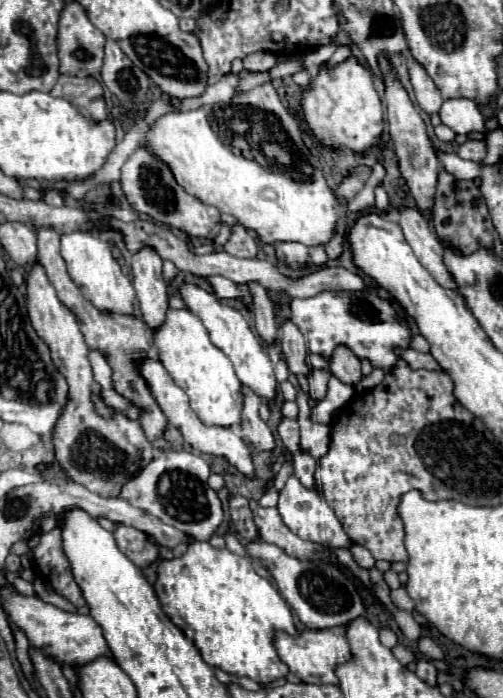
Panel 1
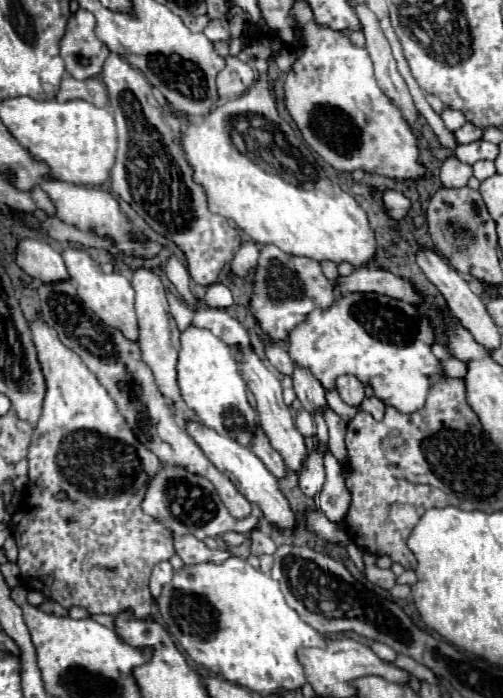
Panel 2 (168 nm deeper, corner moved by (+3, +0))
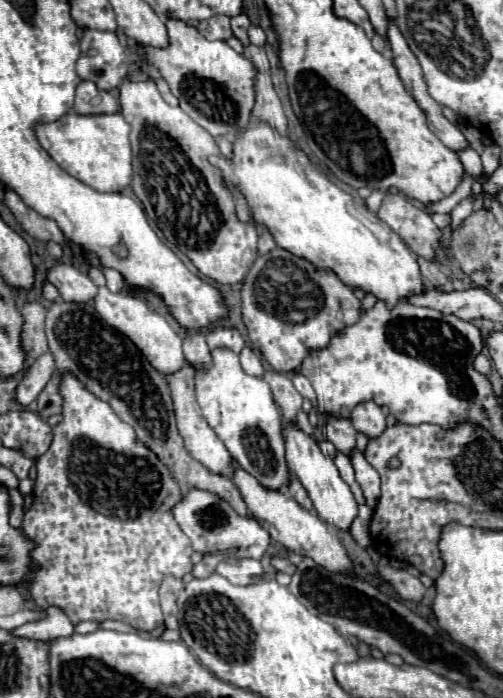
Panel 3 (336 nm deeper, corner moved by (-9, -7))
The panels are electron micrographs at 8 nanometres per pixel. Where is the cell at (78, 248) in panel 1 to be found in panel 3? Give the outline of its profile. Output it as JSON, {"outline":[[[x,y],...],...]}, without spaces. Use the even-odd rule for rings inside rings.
{"outline":[[[100,286],[98,294],[94,296],[94,306],[100,318],[112,328],[126,334],[158,372],[172,374],[182,368],[184,364],[182,343],[186,329],[177,323],[159,296],[152,293],[145,295],[133,292],[110,292],[106,286]]]}

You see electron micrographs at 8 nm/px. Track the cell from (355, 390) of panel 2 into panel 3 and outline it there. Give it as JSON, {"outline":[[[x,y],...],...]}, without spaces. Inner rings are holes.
{"outline":[[[360,402],[354,410],[352,410],[352,424],[358,432],[366,434],[368,438],[376,438],[384,432],[386,428],[386,416],[382,412],[382,408],[374,402]]]}

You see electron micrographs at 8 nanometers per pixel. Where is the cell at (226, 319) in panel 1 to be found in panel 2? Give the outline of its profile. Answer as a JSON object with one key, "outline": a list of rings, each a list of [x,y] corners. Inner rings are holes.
{"outline":[[[238,345],[238,347],[234,349],[234,353],[236,353],[236,361],[238,361],[238,365],[240,365],[240,373],[242,373],[242,377],[246,379],[248,389],[254,393],[254,397],[256,397],[256,401],[258,401],[256,409],[258,409],[258,417],[260,417],[260,427],[262,427],[262,431],[264,431],[266,437],[270,439],[270,445],[282,455],[286,467],[288,467],[290,471],[294,471],[294,473],[300,473],[302,463],[304,463],[306,457],[308,457],[308,449],[306,449],[306,443],[304,443],[304,435],[302,435],[302,433],[296,429],[296,425],[294,425],[294,419],[292,419],[290,409],[288,409],[286,403],[282,401],[282,385],[280,385],[280,381],[266,369],[266,365],[260,361],[260,357],[258,357],[252,349],[248,349],[248,347],[244,347],[244,345]]]}

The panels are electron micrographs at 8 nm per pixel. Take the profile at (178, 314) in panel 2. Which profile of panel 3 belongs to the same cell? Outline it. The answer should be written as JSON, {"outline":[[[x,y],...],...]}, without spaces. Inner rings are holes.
{"outline":[[[192,332],[184,338],[184,356],[194,366],[210,366],[210,348],[204,340],[204,334]]]}

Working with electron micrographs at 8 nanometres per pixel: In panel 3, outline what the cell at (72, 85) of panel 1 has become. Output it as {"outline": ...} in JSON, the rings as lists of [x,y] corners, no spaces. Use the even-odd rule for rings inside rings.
{"outline":[[[80,82],[76,88],[74,112],[78,114],[114,114],[120,110],[118,98],[106,90],[98,90],[94,82]]]}

